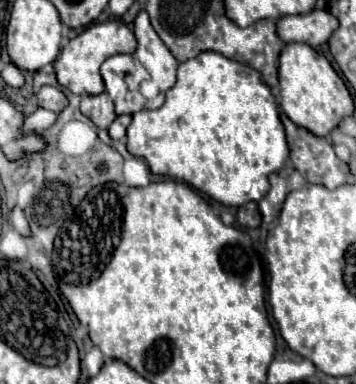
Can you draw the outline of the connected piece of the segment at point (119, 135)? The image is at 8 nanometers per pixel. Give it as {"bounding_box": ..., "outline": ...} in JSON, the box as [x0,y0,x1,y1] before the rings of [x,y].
{"bounding_box":[108,116,132,140],"outline":[[[118,116],[112,126],[108,128],[108,134],[114,138],[114,140],[122,140],[126,136],[126,128],[128,124],[132,122],[132,116]]]}

